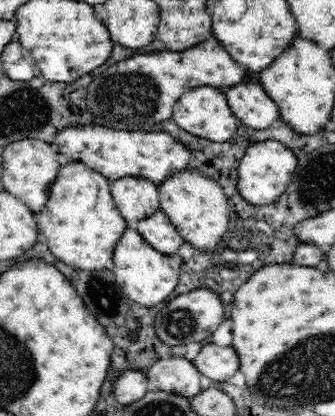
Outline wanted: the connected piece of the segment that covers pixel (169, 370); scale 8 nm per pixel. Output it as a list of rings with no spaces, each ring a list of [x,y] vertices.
[[[184,356],[155,360],[146,370],[147,382],[155,391],[191,399],[207,386],[207,379]]]

